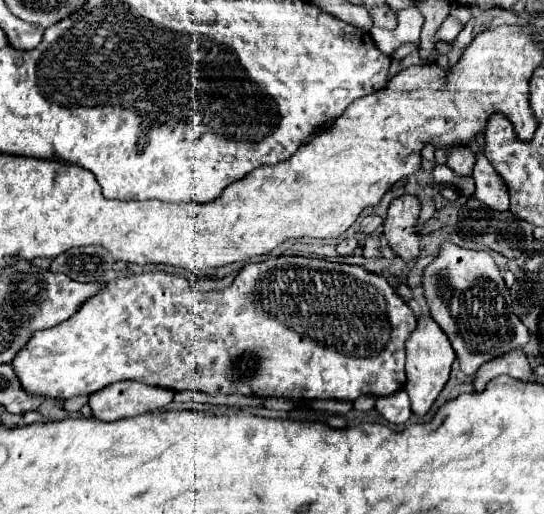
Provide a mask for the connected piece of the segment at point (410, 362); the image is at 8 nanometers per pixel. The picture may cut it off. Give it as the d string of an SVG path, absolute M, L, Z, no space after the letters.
M423 313L417 319L417 329L407 339L405 349L407 349L407 383L403 389L411 397L411 411L423 417L431 409L433 401L437 399L437 395L441 393L449 379L449 371L455 361L455 351L443 329L435 323L435 319L429 313Z

